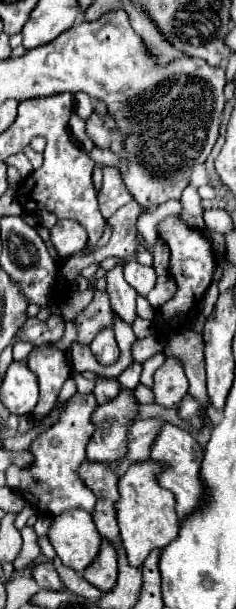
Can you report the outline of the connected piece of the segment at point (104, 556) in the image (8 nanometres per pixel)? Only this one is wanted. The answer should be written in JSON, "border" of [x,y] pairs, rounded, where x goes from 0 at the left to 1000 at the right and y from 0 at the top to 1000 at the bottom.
{"border":[[[432,887],[432,903],[415,910],[415,916],[398,920],[398,926],[381,926],[347,946],[398,959],[407,966],[424,966],[432,972],[466,972],[475,962],[492,959],[492,946],[500,946],[500,926],[492,926],[492,906],[483,900],[458,893],[458,887]]]}

